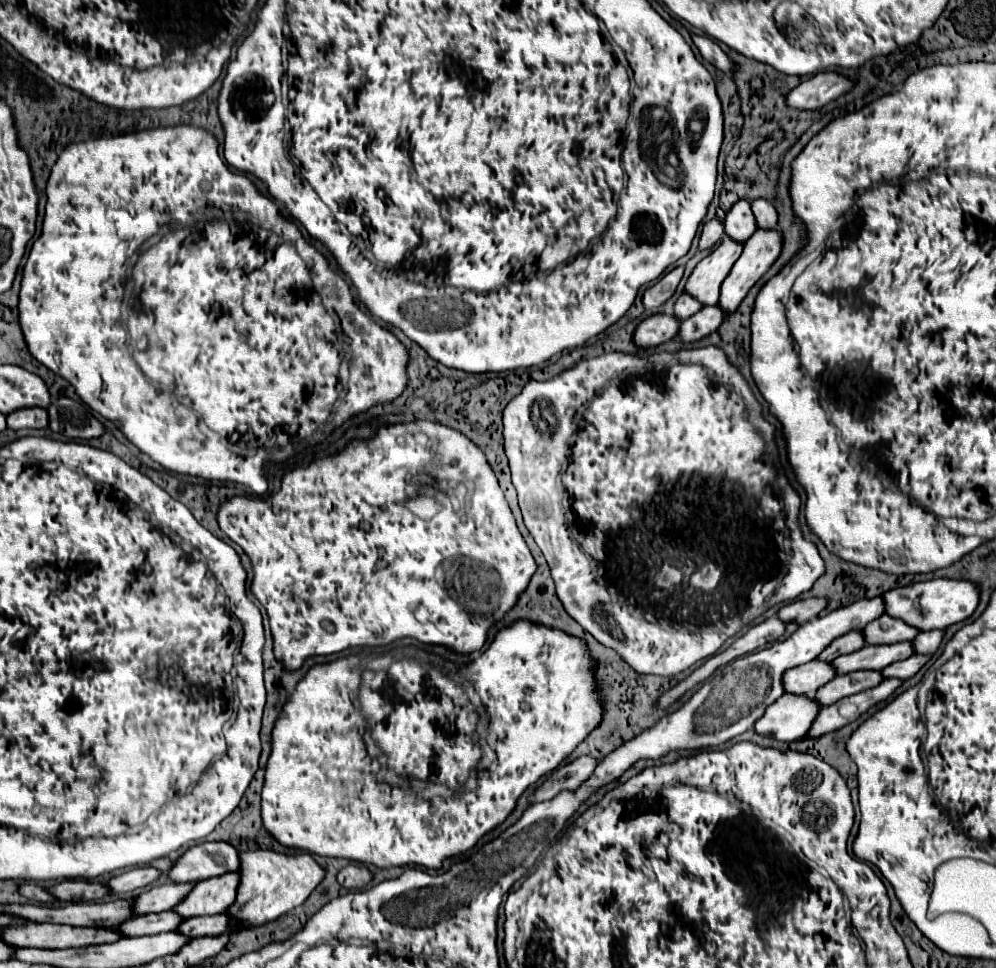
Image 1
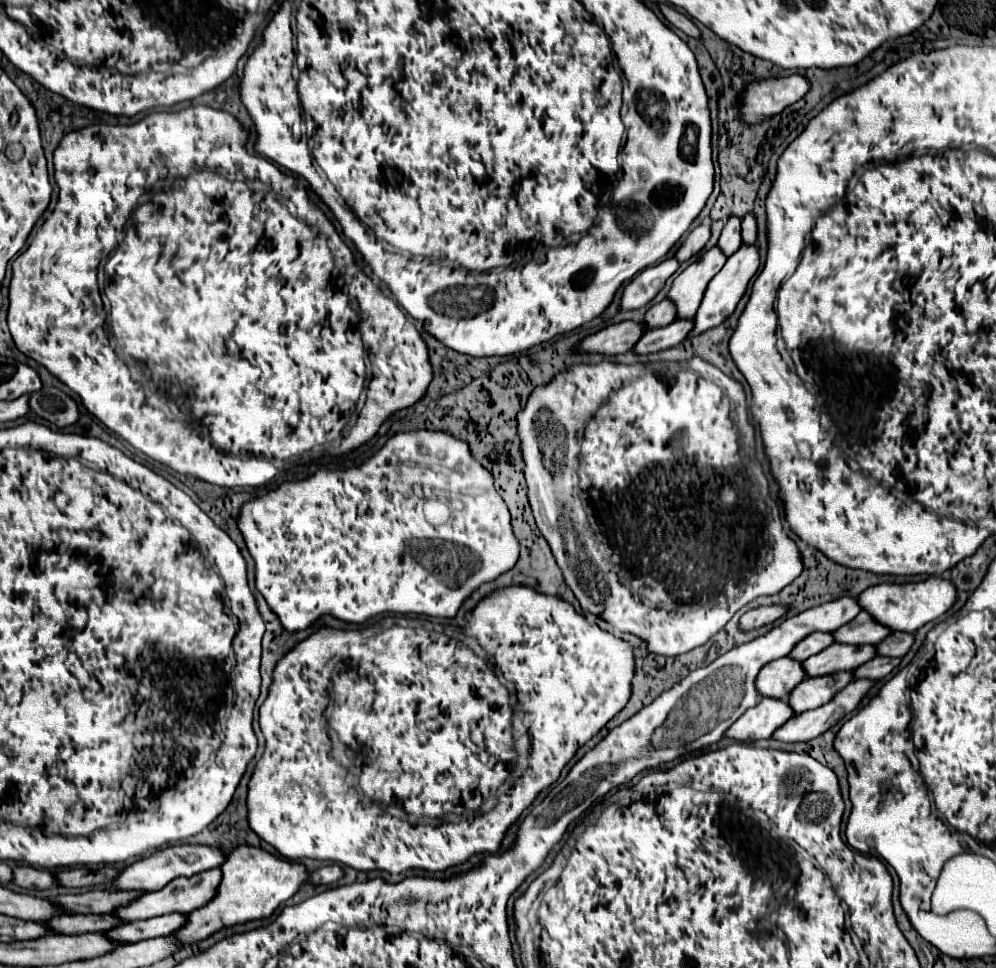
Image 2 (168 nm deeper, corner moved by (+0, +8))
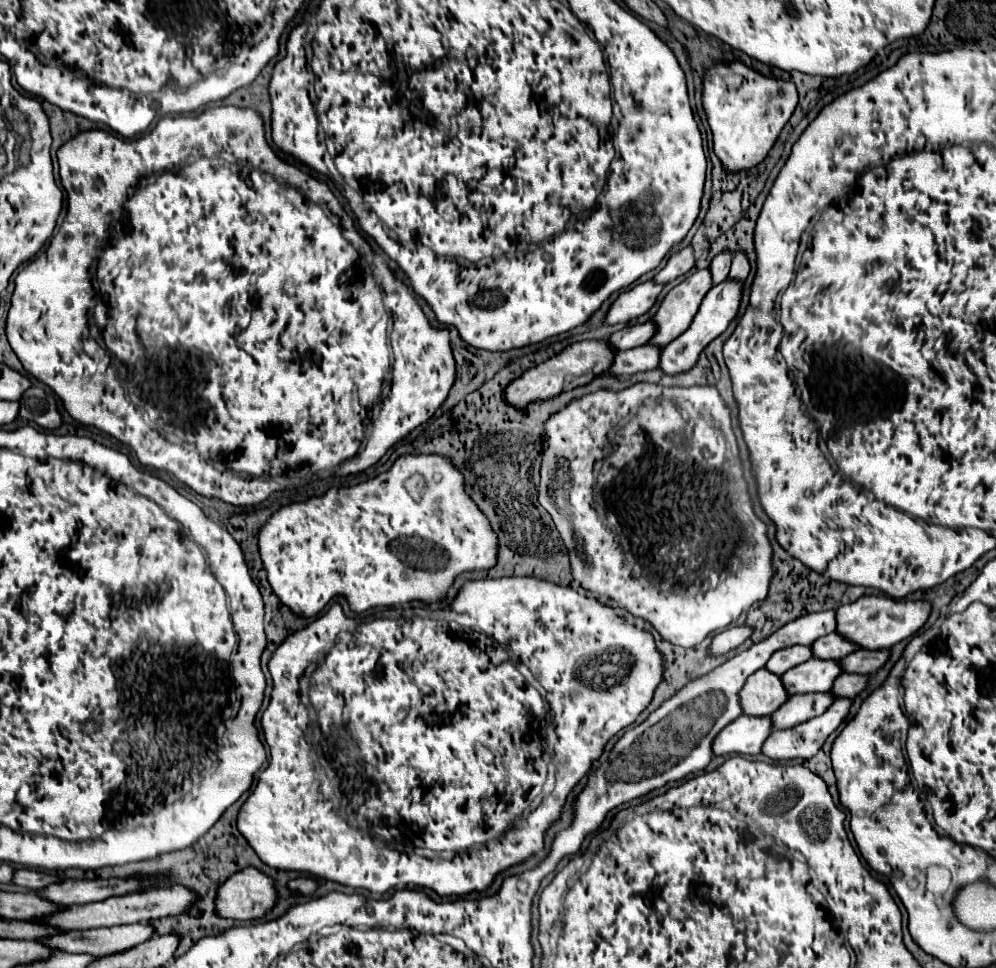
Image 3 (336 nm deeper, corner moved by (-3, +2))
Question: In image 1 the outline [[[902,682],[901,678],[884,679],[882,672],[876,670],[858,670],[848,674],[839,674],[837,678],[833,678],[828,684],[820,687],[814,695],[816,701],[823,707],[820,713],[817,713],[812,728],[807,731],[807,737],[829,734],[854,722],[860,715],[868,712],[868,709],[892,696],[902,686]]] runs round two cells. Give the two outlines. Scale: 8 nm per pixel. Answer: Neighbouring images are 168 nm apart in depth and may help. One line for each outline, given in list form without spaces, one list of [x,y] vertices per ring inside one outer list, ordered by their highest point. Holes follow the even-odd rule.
[[[858,670],[848,674],[839,674],[837,678],[833,678],[828,684],[820,687],[814,697],[821,706],[831,706],[841,698],[875,688],[883,680],[882,672],[876,670]]]
[[[885,678],[875,688],[841,698],[831,706],[822,707],[820,713],[817,713],[816,720],[812,723],[812,728],[807,731],[807,737],[829,734],[854,722],[860,715],[868,712],[868,709],[892,696],[902,686],[902,682],[901,678]]]

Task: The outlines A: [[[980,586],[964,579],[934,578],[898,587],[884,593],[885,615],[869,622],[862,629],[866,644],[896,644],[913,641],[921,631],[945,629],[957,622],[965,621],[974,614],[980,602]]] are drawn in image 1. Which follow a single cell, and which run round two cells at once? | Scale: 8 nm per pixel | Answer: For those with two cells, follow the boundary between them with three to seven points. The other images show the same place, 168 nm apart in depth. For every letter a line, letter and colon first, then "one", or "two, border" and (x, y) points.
A: two, border (885, 615), (898, 617), (921, 630)

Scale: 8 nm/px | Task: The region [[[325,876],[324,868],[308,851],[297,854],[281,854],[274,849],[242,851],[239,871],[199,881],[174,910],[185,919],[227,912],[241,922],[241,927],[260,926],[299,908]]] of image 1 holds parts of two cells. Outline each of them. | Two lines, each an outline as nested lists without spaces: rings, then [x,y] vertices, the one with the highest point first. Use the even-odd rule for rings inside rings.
[[[274,849],[242,851],[239,853],[239,872],[240,886],[237,889],[236,900],[228,907],[227,913],[236,917],[241,922],[241,927],[267,924],[299,908],[326,876],[324,868],[308,851],[281,854]]]
[[[239,871],[206,878],[196,883],[174,910],[185,919],[222,914],[227,912],[228,907],[236,900],[239,886]]]

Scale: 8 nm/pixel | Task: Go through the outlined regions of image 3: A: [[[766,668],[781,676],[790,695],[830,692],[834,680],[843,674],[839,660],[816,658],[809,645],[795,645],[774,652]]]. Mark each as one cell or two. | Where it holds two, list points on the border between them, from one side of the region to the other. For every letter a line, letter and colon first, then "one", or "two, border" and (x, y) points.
A: two, border (813, 657), (791, 667), (781, 676)

